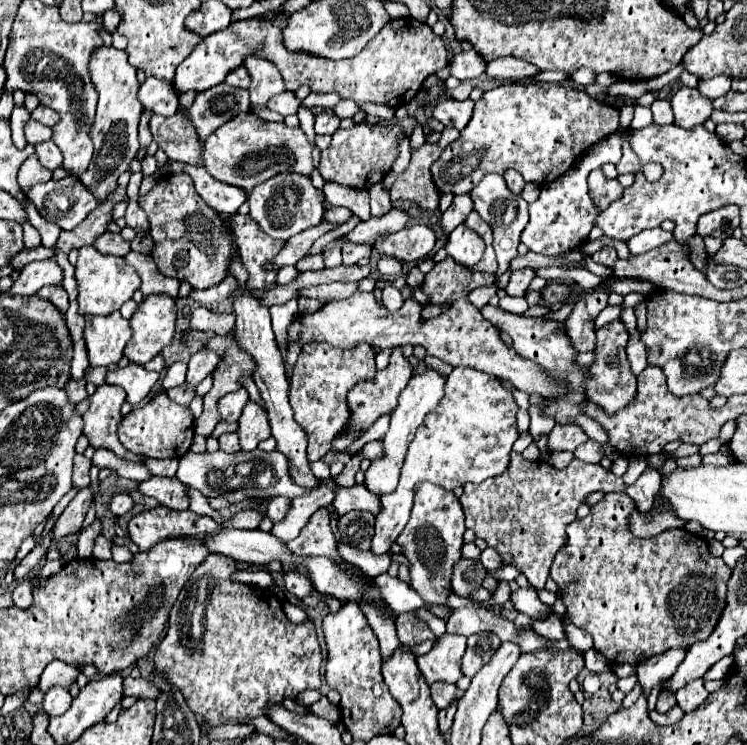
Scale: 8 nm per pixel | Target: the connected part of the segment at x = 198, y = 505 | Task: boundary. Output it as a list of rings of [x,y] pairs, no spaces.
[[[187,489],[187,493],[189,493],[189,499],[191,499],[191,511],[199,511],[201,515],[209,515],[211,519],[215,519],[217,523],[221,523],[223,521],[223,515],[219,513],[219,511],[215,511],[211,505],[209,505],[209,501],[205,499],[205,497],[201,497],[201,493],[197,493],[197,491],[193,491],[193,489]]]

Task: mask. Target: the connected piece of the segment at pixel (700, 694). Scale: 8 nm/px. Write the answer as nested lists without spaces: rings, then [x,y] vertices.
[[[703,679],[697,681],[689,681],[685,687],[677,689],[677,705],[685,711],[691,713],[693,709],[697,709],[697,705],[701,705],[705,701],[709,693],[703,689]]]

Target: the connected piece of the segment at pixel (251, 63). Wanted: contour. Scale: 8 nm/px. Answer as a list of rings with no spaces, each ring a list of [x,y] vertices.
[[[249,55],[245,57],[243,65],[247,67],[247,73],[251,77],[251,83],[247,87],[251,95],[251,105],[265,107],[273,95],[285,91],[283,77],[271,61],[265,61],[259,55]]]

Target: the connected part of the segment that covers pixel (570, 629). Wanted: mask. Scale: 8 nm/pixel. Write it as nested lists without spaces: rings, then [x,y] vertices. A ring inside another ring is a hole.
[[[566,614],[564,616],[564,619],[565,630],[567,631],[567,639],[571,645],[583,652],[586,652],[589,649],[593,648],[593,638],[591,635],[585,630],[575,627],[575,625],[569,621],[569,618],[566,616]]]

